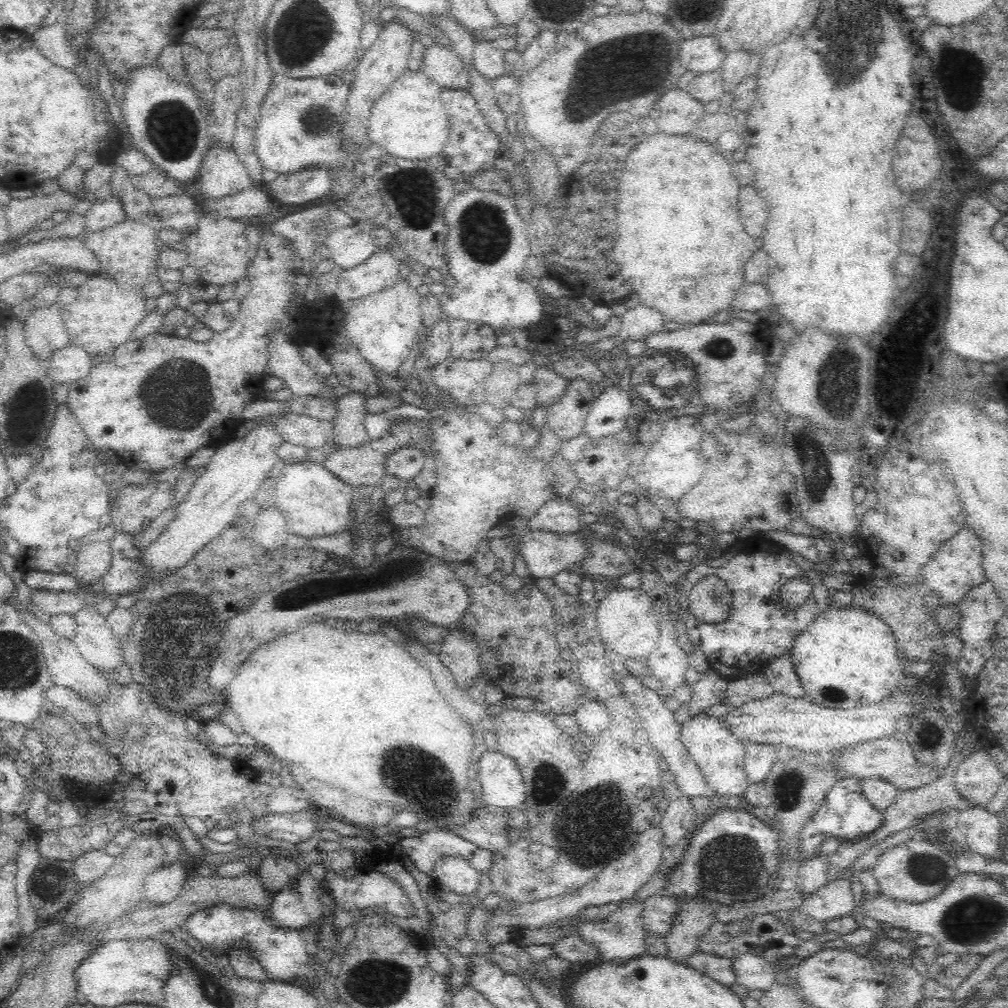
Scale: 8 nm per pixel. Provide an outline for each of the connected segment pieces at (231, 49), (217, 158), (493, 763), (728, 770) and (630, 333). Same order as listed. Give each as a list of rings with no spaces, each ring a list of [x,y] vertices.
[[[225,41],[219,50],[207,56],[204,69],[207,81],[216,83],[225,76],[238,75],[242,59],[242,51],[235,41]]]
[[[210,143],[193,189],[198,197],[220,199],[251,186],[250,176],[231,144]]]
[[[498,752],[490,756],[482,756],[478,760],[478,780],[482,784],[476,792],[484,794],[484,804],[490,806],[502,806],[506,810],[515,809],[518,804],[524,803],[526,787],[522,784],[520,768],[514,760],[506,755],[502,756]]]
[[[706,713],[685,717],[681,722],[681,741],[710,788],[730,803],[742,804],[749,785],[743,765],[746,742],[732,735],[732,731],[720,718],[708,716]]]
[[[640,304],[628,310],[620,310],[621,330],[618,341],[644,340],[651,334],[666,329],[669,323],[657,308]]]

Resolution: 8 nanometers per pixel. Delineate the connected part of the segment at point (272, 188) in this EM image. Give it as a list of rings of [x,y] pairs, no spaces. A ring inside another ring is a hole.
[[[314,166],[294,174],[268,177],[265,189],[275,201],[304,204],[326,196],[332,185],[331,173],[324,166]]]

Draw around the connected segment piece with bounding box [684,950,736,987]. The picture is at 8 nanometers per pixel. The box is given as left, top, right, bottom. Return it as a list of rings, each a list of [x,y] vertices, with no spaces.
[[[700,950],[693,952],[684,962],[694,971],[707,975],[726,987],[736,983],[736,976],[732,968],[733,959],[708,954]]]

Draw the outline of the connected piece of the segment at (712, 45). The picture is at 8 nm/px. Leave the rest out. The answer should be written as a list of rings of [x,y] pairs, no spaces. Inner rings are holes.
[[[700,36],[692,40],[682,40],[679,44],[679,62],[694,74],[704,74],[720,68],[726,56],[718,46],[716,36]]]

